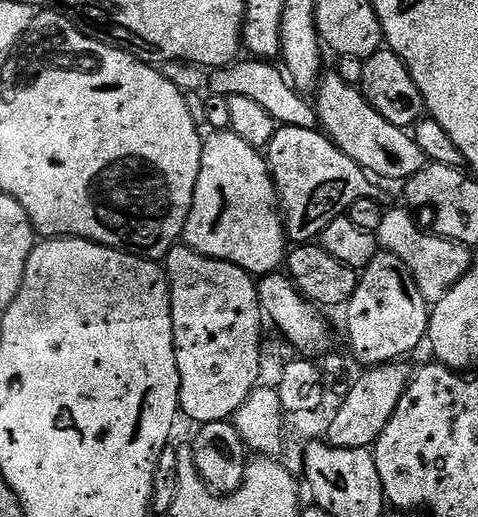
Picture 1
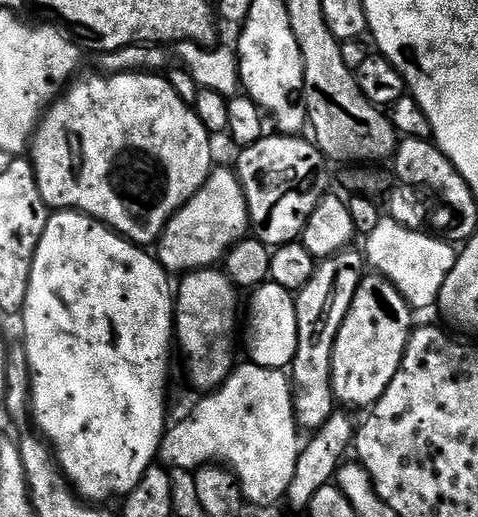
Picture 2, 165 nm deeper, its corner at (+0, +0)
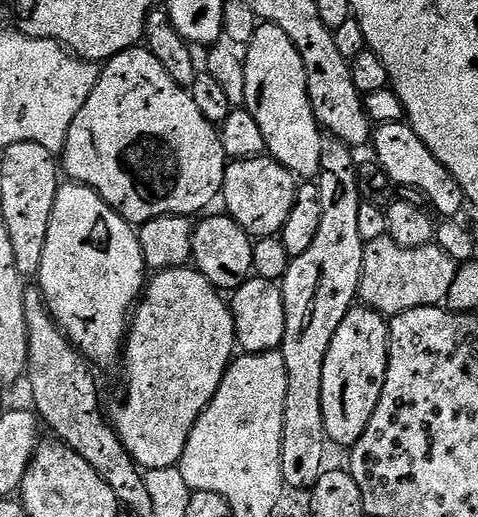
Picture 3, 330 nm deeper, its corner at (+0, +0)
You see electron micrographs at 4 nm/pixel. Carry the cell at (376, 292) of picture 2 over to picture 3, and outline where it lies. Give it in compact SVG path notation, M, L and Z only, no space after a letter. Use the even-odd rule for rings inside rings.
M353 306L342 318L342 326L326 350L326 362L322 366L322 422L324 435L329 441L341 444L344 450L362 438L378 398L382 398L382 386L388 369L388 325L381 313L367 306Z

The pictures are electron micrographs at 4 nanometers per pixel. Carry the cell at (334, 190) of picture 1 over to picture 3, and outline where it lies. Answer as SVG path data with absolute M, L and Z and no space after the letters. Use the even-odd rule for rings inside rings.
M257 158L254 160L233 160L225 167L224 186L222 189L222 201L226 207L227 215L231 216L242 230L246 230L249 236L259 238L261 236L279 237L280 231L288 228L286 218L290 218L292 201L294 199L294 177L288 169L283 168L279 162L271 158Z

